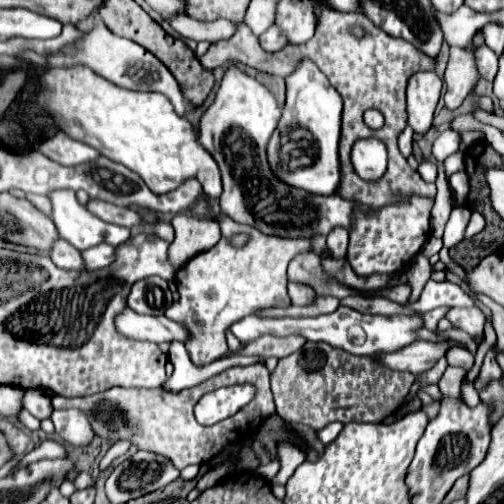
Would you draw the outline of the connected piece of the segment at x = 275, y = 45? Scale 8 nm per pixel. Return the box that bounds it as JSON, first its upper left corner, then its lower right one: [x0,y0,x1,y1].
[259,26,287,52]

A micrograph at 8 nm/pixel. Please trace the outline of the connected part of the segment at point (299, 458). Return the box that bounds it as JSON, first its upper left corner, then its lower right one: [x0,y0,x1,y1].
[273,442,307,484]

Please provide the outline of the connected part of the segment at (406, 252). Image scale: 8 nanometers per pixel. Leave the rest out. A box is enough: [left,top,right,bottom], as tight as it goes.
[347,196,433,276]

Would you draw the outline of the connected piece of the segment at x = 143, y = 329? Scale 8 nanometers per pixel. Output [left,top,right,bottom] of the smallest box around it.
[115,308,189,344]

